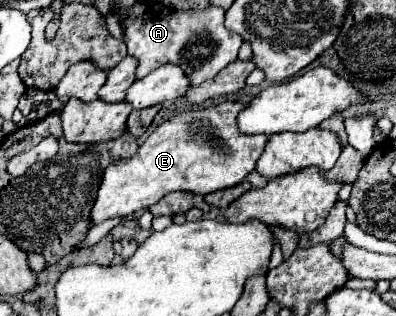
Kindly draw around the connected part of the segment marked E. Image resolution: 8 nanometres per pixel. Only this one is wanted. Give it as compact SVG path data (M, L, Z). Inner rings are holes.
M224 101L206 109L182 111L160 123L140 145L136 155L128 159L118 159L106 167L102 185L98 187L96 201L90 213L90 225L98 225L114 217L128 217L134 211L146 211L150 205L158 203L166 193L178 189L206 195L218 189L234 187L240 181L244 181L246 175L254 171L268 137L246 137L236 129L236 115L242 109L244 103ZM202 131L208 131L208 141L200 139ZM212 137L216 137L218 143L222 143L222 151L218 147L212 147Z

